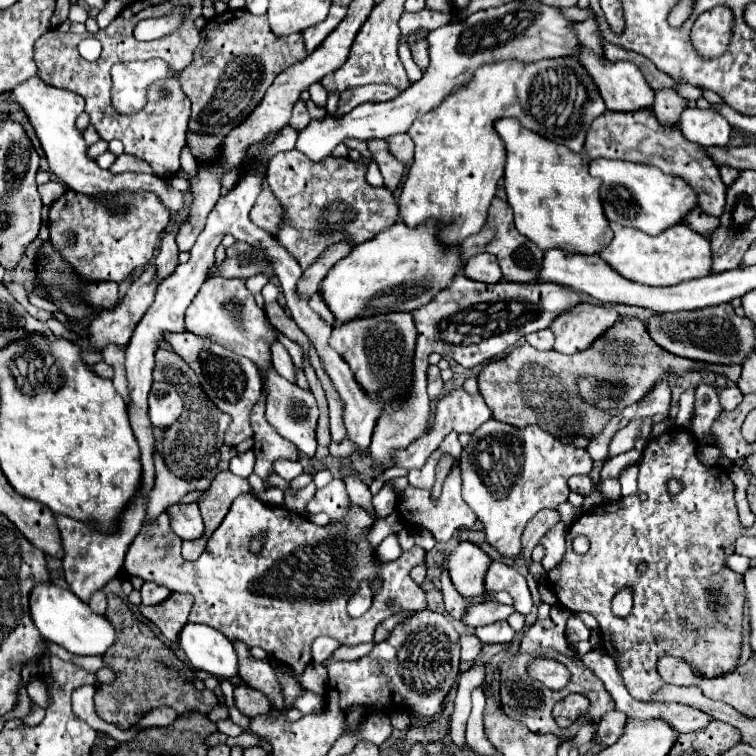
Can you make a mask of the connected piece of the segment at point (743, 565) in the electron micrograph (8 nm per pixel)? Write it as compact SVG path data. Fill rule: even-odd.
M732 554L732 556L726 560L726 564L728 564L728 568L732 568L734 572L744 574L744 572L750 568L750 558L746 558L746 556L742 556L742 554Z

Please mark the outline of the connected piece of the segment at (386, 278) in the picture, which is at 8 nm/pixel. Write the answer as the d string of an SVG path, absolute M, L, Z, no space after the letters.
M396 222L376 238L352 246L350 254L338 260L324 280L320 294L336 318L336 324L346 324L356 318L372 318L388 312L412 312L430 302L456 272L462 270L458 248L444 254L432 238L428 226L416 230Z

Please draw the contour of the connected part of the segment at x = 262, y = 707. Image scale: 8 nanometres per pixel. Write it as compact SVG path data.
M246 684L236 686L234 702L236 702L236 708L248 718L256 718L270 710L270 700L262 692L258 692Z

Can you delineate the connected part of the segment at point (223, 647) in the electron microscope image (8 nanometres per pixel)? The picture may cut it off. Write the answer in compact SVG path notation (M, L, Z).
M186 622L178 634L178 646L196 670L210 672L212 676L236 676L238 672L232 642L216 628Z

